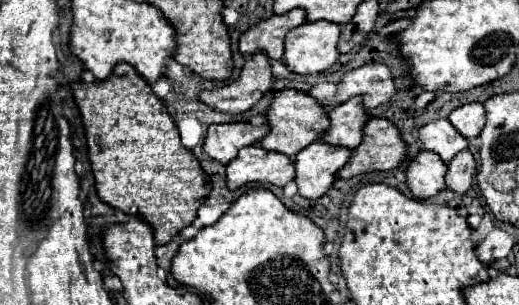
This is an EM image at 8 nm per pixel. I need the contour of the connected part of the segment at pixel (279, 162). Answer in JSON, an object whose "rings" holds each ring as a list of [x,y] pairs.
{"rings":[[[259,145],[243,147],[239,155],[225,165],[227,187],[235,191],[247,183],[271,183],[285,187],[295,179],[295,163],[291,157],[259,149]]]}

